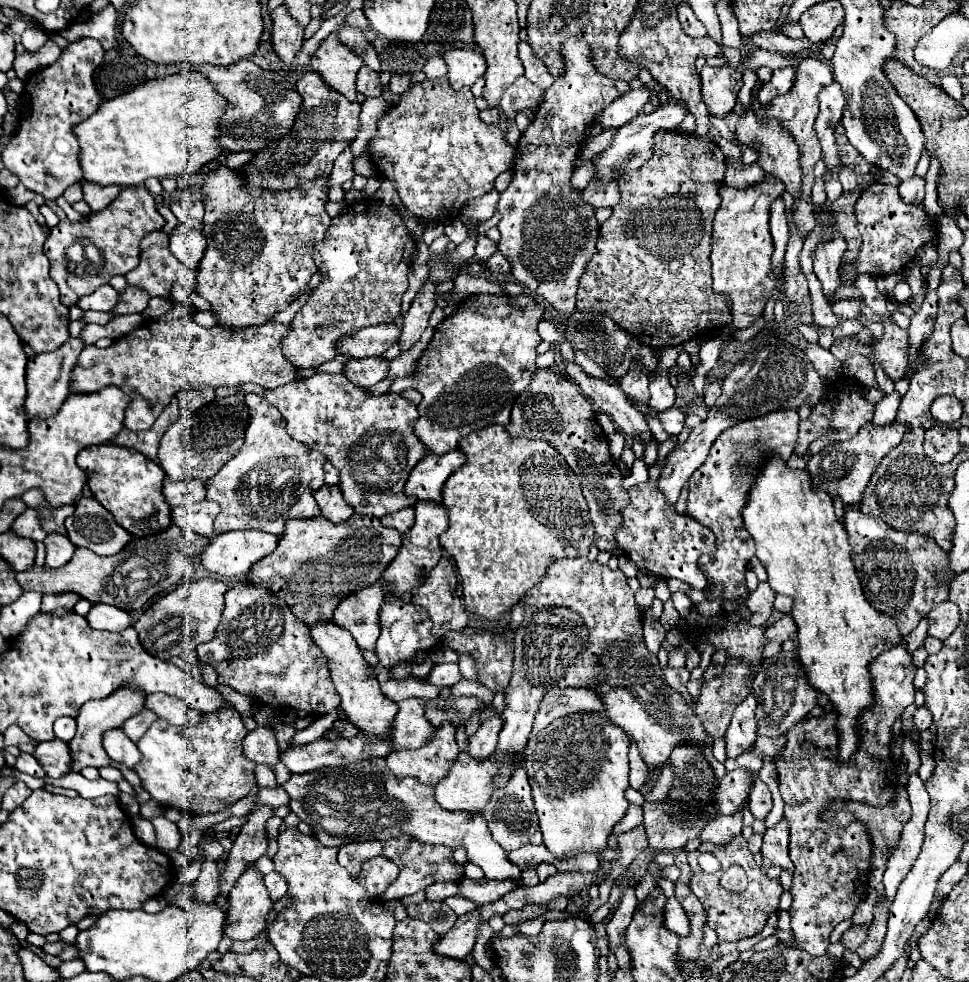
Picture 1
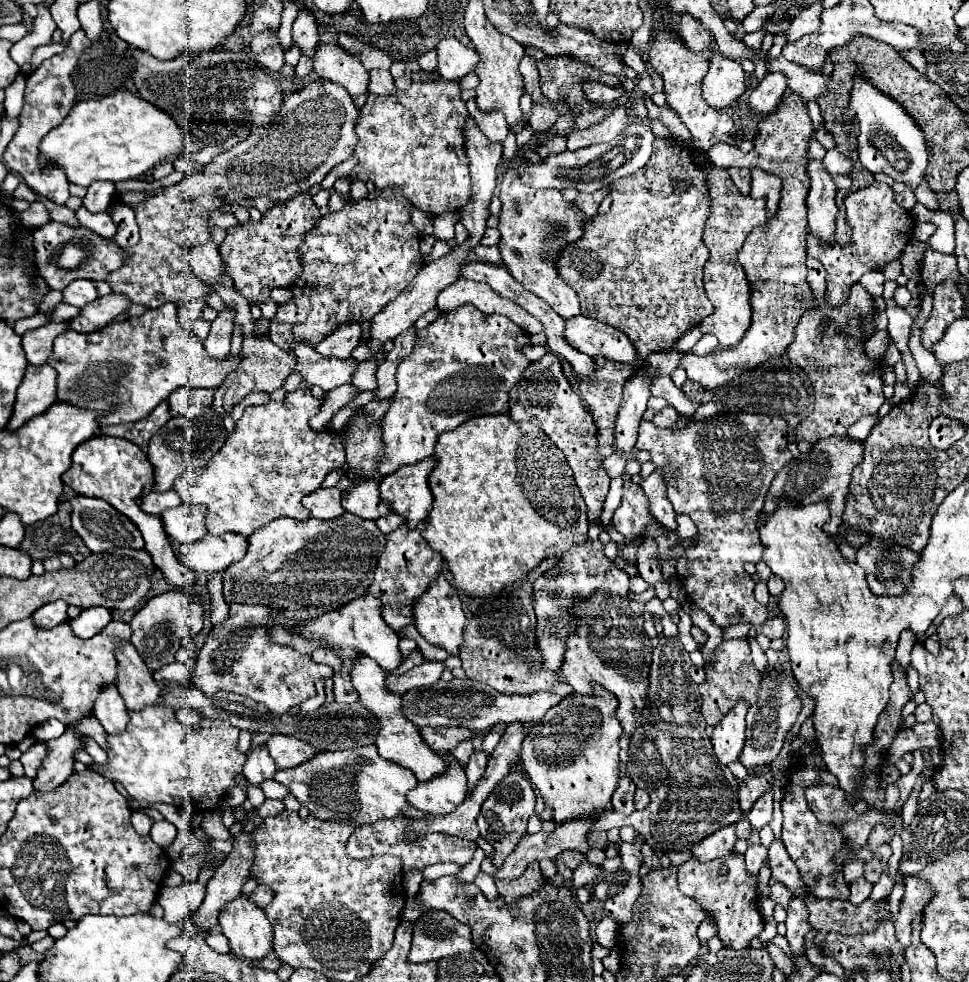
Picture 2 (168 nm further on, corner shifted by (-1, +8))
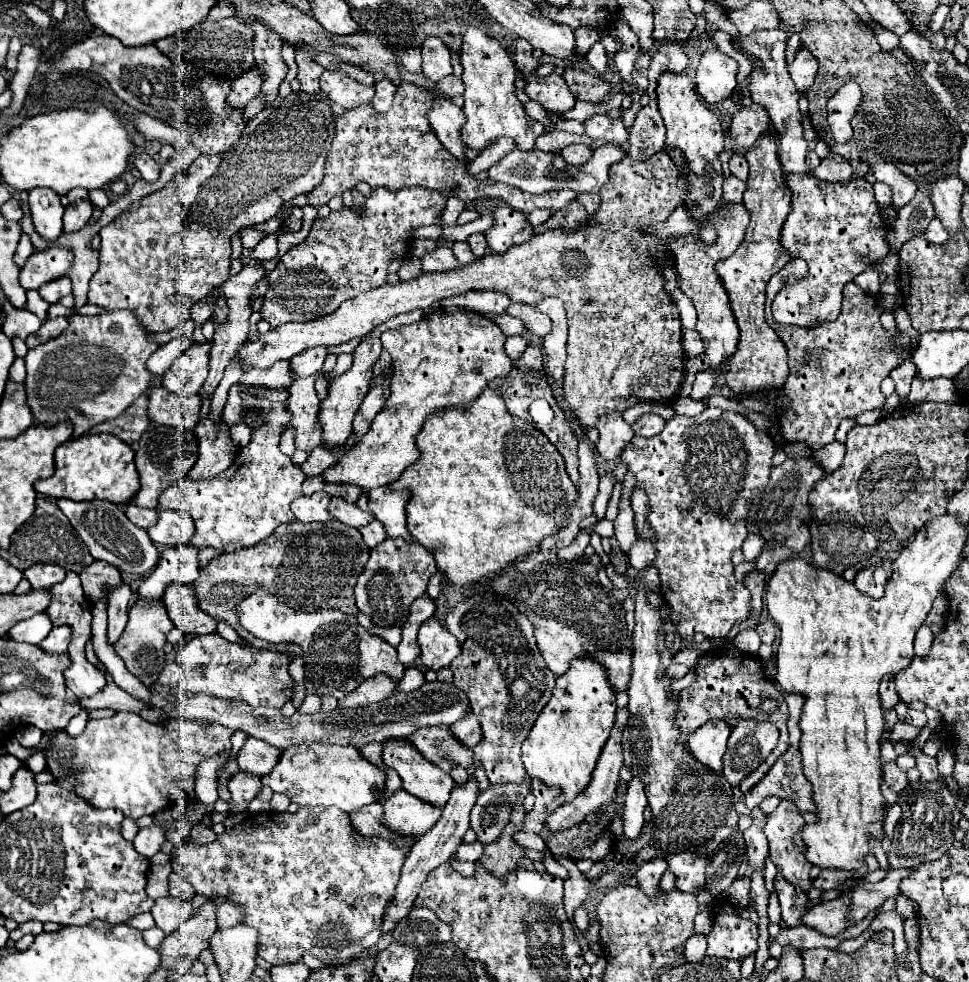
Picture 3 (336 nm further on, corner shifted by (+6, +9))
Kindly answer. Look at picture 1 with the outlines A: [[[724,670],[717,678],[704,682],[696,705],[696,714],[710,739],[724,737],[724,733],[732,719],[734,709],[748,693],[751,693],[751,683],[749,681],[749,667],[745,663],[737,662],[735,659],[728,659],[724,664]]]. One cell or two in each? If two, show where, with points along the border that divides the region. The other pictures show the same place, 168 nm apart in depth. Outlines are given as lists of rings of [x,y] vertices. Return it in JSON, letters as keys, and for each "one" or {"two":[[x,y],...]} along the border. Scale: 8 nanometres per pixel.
{"A":"one"}

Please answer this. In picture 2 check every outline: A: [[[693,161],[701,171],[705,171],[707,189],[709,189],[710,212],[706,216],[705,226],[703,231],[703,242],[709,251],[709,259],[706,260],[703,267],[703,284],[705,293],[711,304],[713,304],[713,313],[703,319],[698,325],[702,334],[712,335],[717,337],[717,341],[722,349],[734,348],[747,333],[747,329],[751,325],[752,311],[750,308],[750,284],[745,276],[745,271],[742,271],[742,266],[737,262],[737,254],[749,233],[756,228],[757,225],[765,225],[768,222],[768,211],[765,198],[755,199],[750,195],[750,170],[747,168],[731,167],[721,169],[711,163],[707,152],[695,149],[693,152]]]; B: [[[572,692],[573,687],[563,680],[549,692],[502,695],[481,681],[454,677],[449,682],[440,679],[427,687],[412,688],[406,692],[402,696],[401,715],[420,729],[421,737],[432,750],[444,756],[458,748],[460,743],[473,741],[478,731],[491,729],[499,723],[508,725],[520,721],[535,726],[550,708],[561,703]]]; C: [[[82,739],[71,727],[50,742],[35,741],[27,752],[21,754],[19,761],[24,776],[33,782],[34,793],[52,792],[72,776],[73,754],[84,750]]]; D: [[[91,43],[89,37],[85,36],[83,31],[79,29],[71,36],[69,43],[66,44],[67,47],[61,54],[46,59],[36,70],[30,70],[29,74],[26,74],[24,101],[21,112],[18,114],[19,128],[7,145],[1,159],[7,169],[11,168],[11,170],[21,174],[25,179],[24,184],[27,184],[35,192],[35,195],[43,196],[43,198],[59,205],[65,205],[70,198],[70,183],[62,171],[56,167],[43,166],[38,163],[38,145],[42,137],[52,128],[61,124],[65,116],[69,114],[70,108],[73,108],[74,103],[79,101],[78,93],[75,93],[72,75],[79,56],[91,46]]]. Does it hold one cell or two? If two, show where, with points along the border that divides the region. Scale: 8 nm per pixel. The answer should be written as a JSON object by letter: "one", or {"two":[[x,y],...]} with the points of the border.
{"A":{"two":[[727,170],[728,176],[734,185],[744,195],[749,195]]},"B":{"two":[[420,729],[425,726],[461,726],[477,731]]},"C":{"two":[[45,743],[46,753],[36,769],[32,781]]},"D":"one"}

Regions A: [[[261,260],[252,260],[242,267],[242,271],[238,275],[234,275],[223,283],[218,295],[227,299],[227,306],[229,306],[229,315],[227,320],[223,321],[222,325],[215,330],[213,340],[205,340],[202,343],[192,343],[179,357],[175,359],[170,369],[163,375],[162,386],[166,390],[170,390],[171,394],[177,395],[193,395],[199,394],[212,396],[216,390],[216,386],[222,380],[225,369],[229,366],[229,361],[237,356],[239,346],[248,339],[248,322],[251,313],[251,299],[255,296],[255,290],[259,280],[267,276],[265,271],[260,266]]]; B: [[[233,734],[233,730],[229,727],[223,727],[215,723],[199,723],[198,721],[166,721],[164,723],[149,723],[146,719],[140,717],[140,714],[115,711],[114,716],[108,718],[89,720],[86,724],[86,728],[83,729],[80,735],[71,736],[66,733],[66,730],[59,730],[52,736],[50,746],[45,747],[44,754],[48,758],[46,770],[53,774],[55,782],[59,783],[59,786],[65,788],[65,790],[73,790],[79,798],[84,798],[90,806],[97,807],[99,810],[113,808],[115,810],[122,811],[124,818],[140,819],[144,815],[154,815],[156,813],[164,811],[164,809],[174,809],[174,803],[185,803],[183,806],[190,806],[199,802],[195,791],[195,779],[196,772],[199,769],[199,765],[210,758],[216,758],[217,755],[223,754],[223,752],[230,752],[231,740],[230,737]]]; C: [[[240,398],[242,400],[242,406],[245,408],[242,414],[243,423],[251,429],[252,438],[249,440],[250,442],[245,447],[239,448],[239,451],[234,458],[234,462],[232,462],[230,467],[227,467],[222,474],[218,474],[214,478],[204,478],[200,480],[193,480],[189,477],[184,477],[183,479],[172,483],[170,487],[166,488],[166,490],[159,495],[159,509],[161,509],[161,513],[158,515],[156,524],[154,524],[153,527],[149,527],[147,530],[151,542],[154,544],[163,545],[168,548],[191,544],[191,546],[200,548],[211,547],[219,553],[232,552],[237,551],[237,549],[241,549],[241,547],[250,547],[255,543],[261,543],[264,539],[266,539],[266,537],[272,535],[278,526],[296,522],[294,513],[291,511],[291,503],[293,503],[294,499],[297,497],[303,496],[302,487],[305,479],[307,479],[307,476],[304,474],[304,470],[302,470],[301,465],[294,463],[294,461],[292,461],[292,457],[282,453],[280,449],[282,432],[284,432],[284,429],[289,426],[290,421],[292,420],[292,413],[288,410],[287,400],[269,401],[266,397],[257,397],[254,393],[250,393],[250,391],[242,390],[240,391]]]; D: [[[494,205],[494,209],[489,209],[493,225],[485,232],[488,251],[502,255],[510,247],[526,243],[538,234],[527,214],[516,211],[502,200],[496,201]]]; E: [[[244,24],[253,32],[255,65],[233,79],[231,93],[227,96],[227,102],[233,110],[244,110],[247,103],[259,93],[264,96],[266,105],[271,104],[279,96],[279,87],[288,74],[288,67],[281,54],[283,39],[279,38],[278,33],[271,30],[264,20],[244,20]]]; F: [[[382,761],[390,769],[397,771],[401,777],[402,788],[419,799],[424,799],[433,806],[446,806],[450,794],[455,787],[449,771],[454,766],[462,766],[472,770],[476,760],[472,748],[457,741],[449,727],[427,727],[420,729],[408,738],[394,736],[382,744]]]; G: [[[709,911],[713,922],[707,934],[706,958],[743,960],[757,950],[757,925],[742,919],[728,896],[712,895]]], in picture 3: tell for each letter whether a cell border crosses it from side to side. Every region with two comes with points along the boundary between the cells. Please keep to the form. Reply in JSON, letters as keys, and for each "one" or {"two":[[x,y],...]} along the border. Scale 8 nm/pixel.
{"A":{"two":[[213,340],[209,351],[206,378],[199,388],[199,393]]},"B":"one","C":{"two":[[161,510],[181,510],[190,516],[194,531],[188,540],[189,543]]},"D":"one","E":{"two":[[256,63],[262,74],[261,92]]},"F":{"two":[[408,738],[429,760],[448,772]]},"G":"one"}

